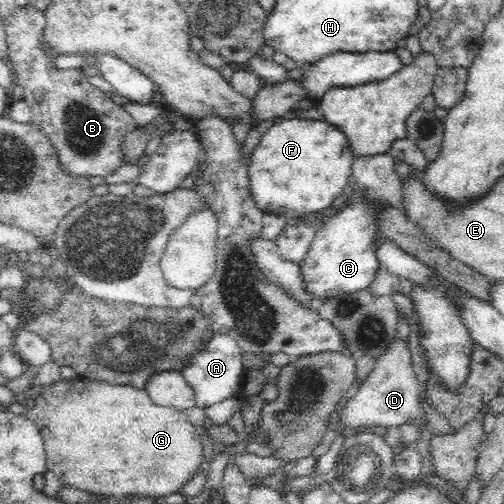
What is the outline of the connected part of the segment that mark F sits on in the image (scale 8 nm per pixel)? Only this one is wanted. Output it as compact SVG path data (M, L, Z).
M295 117L273 124L249 156L252 200L263 214L278 214L288 221L322 212L346 188L354 158L347 136L324 119Z

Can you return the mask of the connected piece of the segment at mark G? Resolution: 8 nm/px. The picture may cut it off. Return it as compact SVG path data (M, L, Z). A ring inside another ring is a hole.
M85 377L71 379L60 379L59 381L46 385L35 398L36 405L30 409L24 416L32 423L36 424L38 431L43 438L47 470L52 470L56 476L60 477L61 482L66 487L78 488L78 490L87 490L95 494L114 495L114 496L132 496L141 495L155 498L157 496L168 496L179 492L182 486L188 484L191 476L199 470L200 464L205 460L202 450L202 442L198 428L194 427L187 415L174 407L164 407L153 404L145 390L134 388L132 385L108 384L104 380L88 380Z

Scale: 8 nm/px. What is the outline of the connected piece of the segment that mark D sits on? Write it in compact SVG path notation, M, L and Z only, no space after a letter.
M397 334L397 337L392 340L392 344L377 358L372 372L365 378L357 393L348 399L339 417L340 422L348 430L372 425L388 429L395 426L400 427L408 422L421 428L415 447L421 454L423 474L421 481L424 481L428 476L432 476L434 470L432 457L428 451L429 440L434 433L430 432L430 429L424 425L427 418L425 418L421 407L418 388L418 378L412 367L409 344L401 340Z

